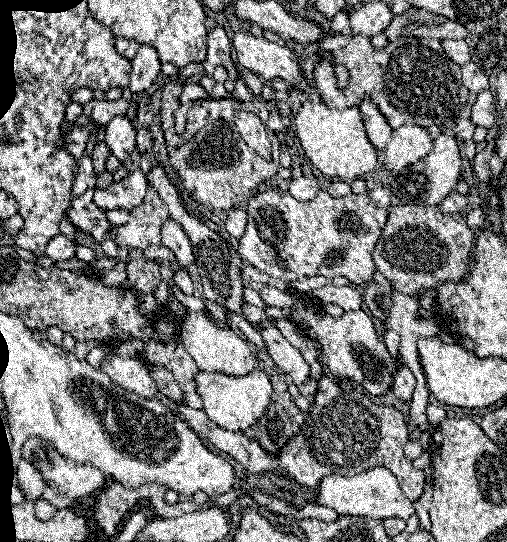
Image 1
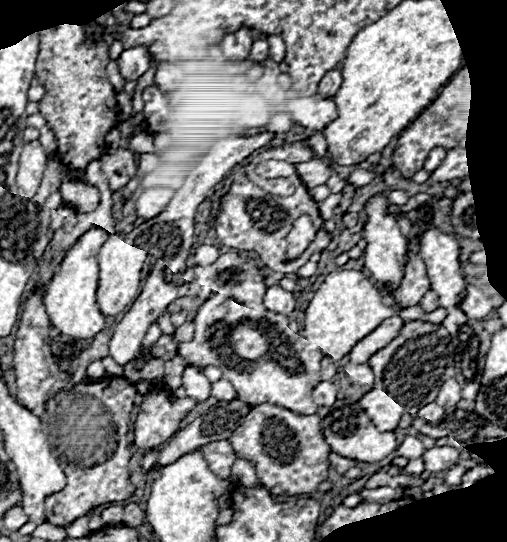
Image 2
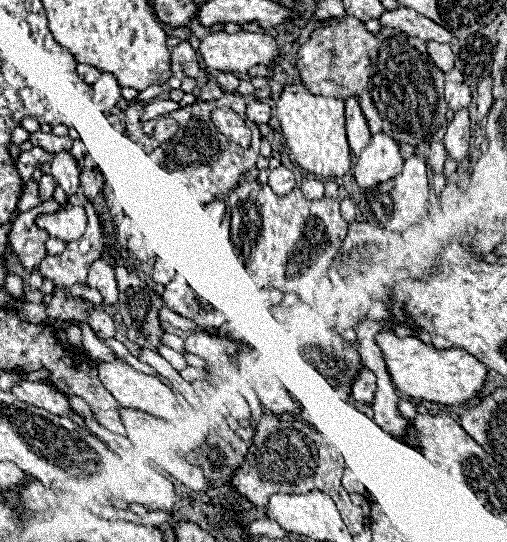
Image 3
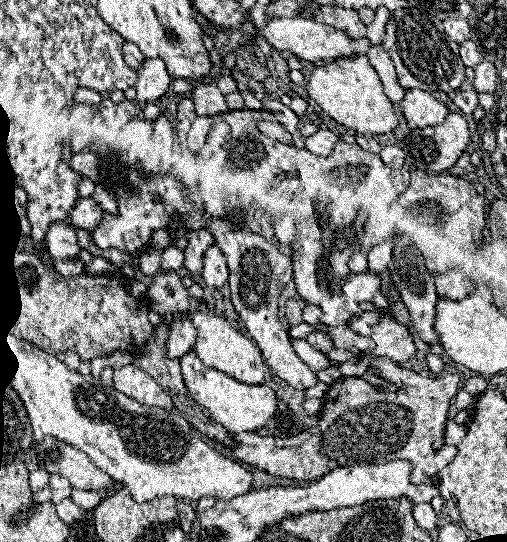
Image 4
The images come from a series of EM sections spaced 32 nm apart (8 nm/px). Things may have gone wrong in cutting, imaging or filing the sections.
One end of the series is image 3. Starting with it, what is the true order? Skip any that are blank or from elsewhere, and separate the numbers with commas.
3, 1, 2, 4

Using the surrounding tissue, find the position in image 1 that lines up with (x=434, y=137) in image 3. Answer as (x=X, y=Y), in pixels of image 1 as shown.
(x=460, y=117)

